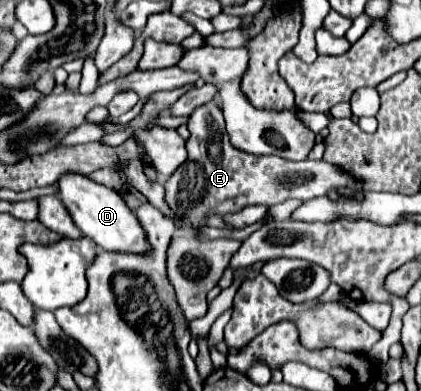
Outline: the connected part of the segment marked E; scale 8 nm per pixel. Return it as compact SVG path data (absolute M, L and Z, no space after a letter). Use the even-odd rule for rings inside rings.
M205 104L191 114L187 124L191 138L187 140L189 160L177 168L177 172L165 184L165 202L167 206L181 218L189 218L191 226L199 230L205 226L205 218L209 214L237 214L245 206L265 204L273 206L285 202L289 198L311 200L319 196L337 196L335 188L347 186L357 190L359 194L361 184L357 184L349 174L337 172L333 164L325 164L321 160L303 160L291 162L279 156L253 156L241 152L231 146L229 134L225 130L225 120L221 110L213 104Z

